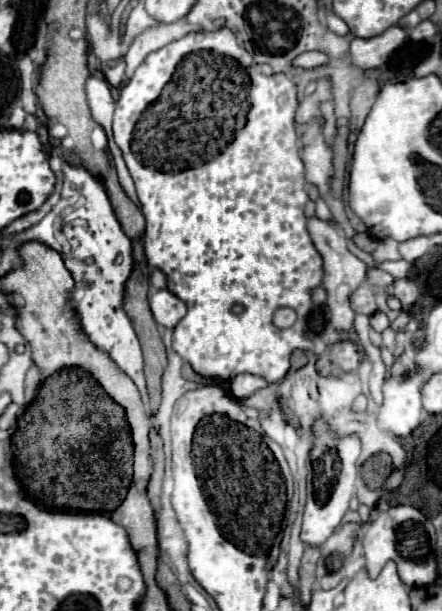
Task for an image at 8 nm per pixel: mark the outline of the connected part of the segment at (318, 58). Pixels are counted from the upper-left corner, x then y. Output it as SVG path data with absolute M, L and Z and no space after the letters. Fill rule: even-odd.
M307 51L307 53L301 53L297 59L295 59L295 65L297 67L317 67L317 65L327 65L329 63L329 57L325 53L319 53L319 51Z

